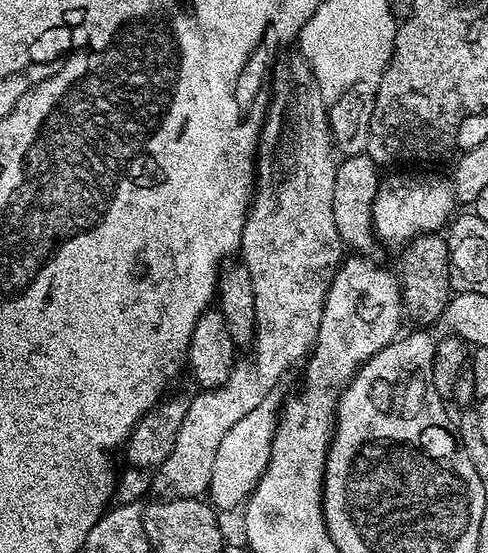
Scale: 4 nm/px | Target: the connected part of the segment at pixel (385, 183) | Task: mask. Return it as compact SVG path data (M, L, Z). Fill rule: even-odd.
M396 171L393 172L396 173L393 177L385 176L381 180L377 187L377 197L373 201L373 227L381 242L389 241L390 244L400 247L411 241L413 237L425 233L439 234L449 224L453 216L452 208L457 208L458 205L451 184L445 178L443 181L442 178L428 172L432 171Z

